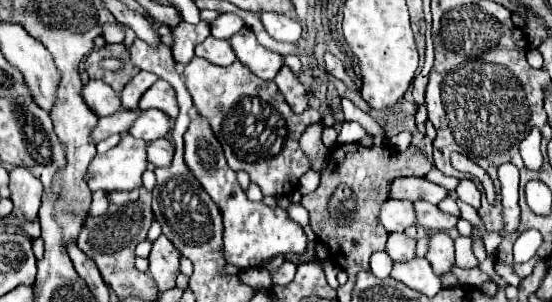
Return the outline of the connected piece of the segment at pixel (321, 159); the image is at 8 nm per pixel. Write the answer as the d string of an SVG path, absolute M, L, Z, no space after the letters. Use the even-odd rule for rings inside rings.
M315 123L301 137L301 149L307 155L311 169L317 173L323 173L327 169L327 155L329 155L327 147L321 143L321 131L323 131L323 125Z

